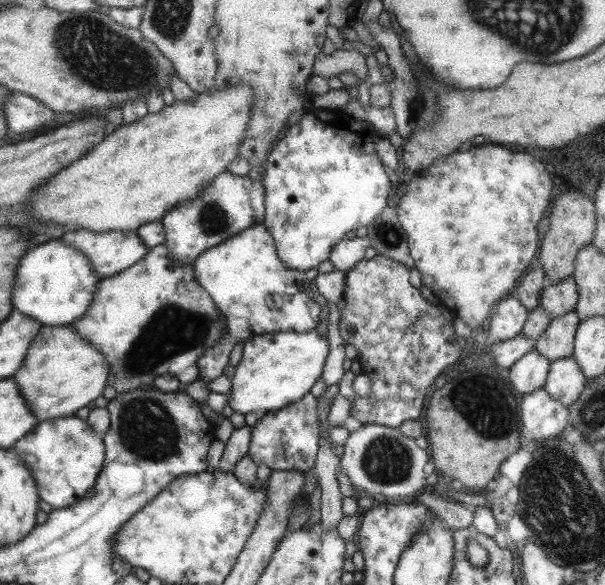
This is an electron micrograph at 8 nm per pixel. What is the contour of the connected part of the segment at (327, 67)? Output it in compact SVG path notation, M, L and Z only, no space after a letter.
M352 49L335 50L328 55L318 53L314 59L313 73L327 80L336 77L341 72L352 72L352 75L362 82L366 80L366 71L368 68L366 68L365 56Z

